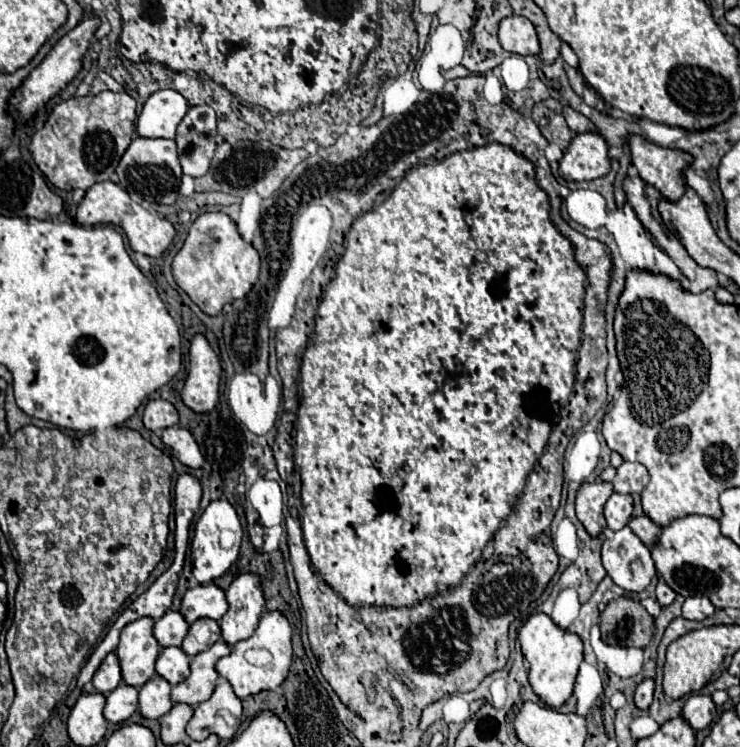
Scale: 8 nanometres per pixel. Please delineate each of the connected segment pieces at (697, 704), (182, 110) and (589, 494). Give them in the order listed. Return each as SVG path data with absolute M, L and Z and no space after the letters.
M691 695L685 705L681 717L691 725L693 731L703 731L713 723L715 717L715 703L707 695Z
M173 89L155 91L143 105L143 111L137 119L137 133L151 139L175 139L175 129L185 117L187 109L189 105L181 93Z
M595 481L595 483L583 483L577 491L577 519L583 523L585 531L591 537L599 537L605 529L605 517L603 517L603 505L613 493L611 483Z

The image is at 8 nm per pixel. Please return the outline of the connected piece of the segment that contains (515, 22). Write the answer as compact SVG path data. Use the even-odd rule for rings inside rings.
M511 15L499 23L499 43L505 51L517 55L537 55L539 39L529 19Z

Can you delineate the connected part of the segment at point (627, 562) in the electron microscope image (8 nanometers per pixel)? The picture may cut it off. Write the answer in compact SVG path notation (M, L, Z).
M629 527L615 531L613 539L603 543L603 567L621 589L635 593L643 591L655 577L649 549Z

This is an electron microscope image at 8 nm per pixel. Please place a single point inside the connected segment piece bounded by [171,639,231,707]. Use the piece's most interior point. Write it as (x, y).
(198, 687)

